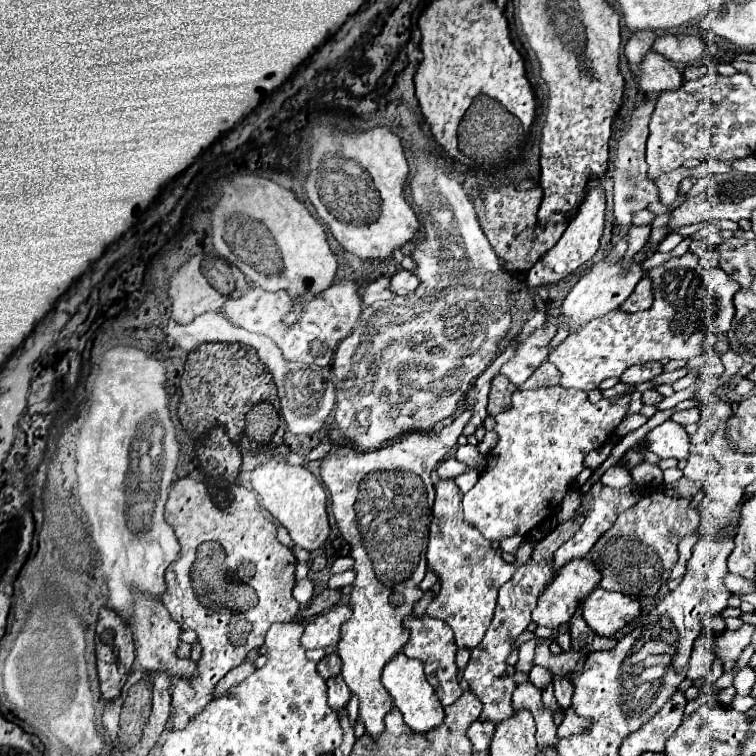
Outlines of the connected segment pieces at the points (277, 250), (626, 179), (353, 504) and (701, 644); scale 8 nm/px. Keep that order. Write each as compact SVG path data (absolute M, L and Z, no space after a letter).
M236 175L224 181L224 193L212 209L212 239L216 255L236 265L256 287L268 291L284 289L288 291L288 295L292 295L292 299L298 299L304 295L316 297L320 295L320 291L332 287L332 283L336 281L338 261L336 255L330 251L322 225L310 215L306 205L302 205L294 197L292 191L280 187L270 179L256 175Z
M648 99L646 103L638 105L628 115L624 113L620 121L616 121L618 129L614 131L616 147L612 151L612 163L614 163L614 217L616 223L622 227L632 227L634 213L648 209L650 203L660 201L658 199L658 187L648 181L646 177L646 161L644 161L644 149L648 139L648 123L650 115L654 111L654 99Z
M472 407L464 409L456 415L456 419L446 425L438 435L418 435L410 433L402 439L380 447L376 451L356 453L350 447L342 447L336 453L330 453L324 457L320 475L324 485L330 491L332 497L332 513L338 523L338 529L342 537L352 545L352 557L354 557L354 589L350 595L352 605L352 617L342 625L342 639L338 643L338 655L342 659L342 677L352 693L360 699L360 719L366 727L366 733L376 739L384 731L384 717L392 711L392 697L384 689L380 675L384 665L402 651L402 647L408 641L408 629L404 627L404 619L412 617L414 603L422 599L422 591L418 589L420 581L426 575L426 541L428 541L428 525L432 521L432 505L434 505L434 483L432 483L432 471L448 455L448 451L458 443L458 437L462 435L468 419L472 417Z
M700 635L700 639L696 639L696 645L694 645L694 651L692 651L692 657L690 657L690 667L688 667L688 673L686 673L686 677L692 679L692 681L706 679L710 669L712 669L714 655L708 651L706 643L708 643L708 639L704 635Z

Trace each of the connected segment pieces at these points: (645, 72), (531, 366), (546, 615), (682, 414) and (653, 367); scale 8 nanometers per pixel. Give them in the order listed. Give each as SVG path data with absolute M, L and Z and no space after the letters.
M648 53L644 57L636 79L640 89L646 93L662 93L668 89L676 91L684 83L682 69L656 53Z
M546 323L544 327L536 329L526 341L522 341L516 349L516 355L500 369L502 375L506 375L518 389L522 383L538 369L538 365L546 359L548 343L556 335L556 325Z
M590 557L568 561L564 567L560 567L554 581L548 585L548 591L544 591L540 595L538 605L532 611L532 621L538 623L538 625L552 627L552 629L560 627L562 623L568 623L572 613L580 607L580 597L588 597L590 591L594 591L600 585L600 579L602 579L602 575L600 575L596 563L592 563Z
M692 407L692 409L686 409L686 411L678 411L672 415L672 421L680 423L680 425L690 425L690 423L696 423L700 419L700 409L698 407Z
M660 361L640 363L640 365L632 365L632 369L624 371L620 381L624 381L624 383L644 383L644 381L650 381L650 379L658 377L662 371L664 371L664 367L662 367Z

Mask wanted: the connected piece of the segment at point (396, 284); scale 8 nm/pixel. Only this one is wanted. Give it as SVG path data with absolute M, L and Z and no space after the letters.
M398 271L392 275L392 291L398 295L408 295L410 291L416 291L416 285L420 285L420 279L412 271Z

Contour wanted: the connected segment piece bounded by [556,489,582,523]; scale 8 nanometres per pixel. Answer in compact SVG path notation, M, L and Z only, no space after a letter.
M570 489L570 491L566 493L566 497L562 499L560 509L558 509L558 513L556 513L558 523L562 523L562 519L564 519L564 521L566 521L566 519L570 519L570 515L580 507L580 501L582 501L582 493L580 493L580 491Z

